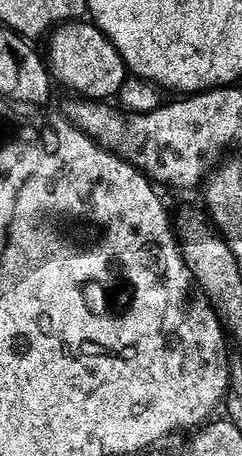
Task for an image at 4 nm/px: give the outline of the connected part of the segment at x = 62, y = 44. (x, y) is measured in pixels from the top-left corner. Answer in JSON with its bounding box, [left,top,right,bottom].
[46,22,130,102]

